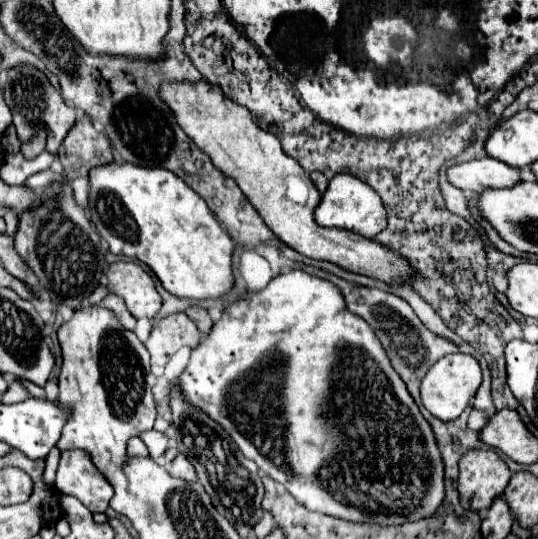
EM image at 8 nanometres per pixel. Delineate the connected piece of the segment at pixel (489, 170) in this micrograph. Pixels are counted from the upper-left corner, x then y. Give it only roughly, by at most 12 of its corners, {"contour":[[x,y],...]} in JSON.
{"contour":[[486,156],[448,168],[448,180],[480,194],[522,182],[520,168]]}

